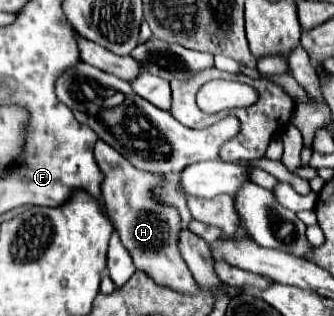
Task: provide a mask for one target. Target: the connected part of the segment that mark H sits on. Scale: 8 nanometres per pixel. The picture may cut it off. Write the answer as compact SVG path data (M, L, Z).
M104 141L96 143L94 155L96 155L98 167L106 175L102 183L104 207L114 227L118 229L122 243L126 245L126 249L130 249L136 269L154 277L158 285L166 285L182 293L196 293L198 291L196 281L192 273L186 269L186 263L182 263L182 257L178 253L178 233L180 233L178 211L156 203L150 193L152 187L160 181L160 177L134 169L126 159L120 157L118 151L110 149L110 145L106 145Z

